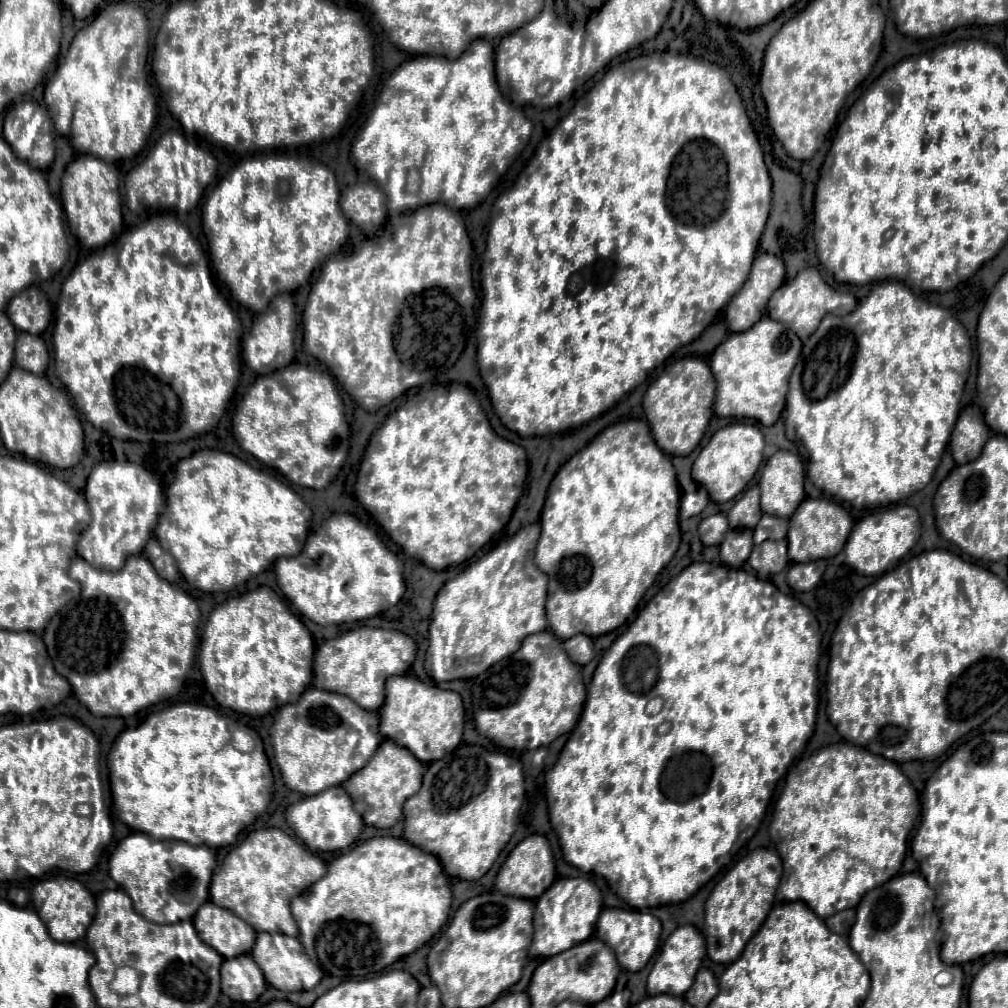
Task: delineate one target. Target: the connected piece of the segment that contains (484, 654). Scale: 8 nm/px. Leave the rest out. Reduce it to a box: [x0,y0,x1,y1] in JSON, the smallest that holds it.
[425,523,547,681]

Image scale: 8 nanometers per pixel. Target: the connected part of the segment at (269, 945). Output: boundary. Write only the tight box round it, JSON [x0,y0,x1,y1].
[251,933,323,991]

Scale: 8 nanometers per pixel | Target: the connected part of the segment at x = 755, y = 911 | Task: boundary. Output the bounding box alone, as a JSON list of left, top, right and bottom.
[705,849,781,963]

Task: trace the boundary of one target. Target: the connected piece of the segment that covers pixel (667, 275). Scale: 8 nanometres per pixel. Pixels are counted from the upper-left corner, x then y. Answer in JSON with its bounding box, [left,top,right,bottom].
[477,52,772,437]

